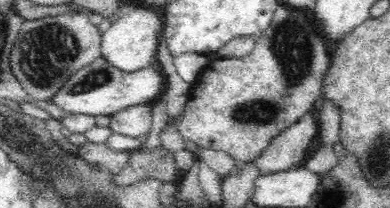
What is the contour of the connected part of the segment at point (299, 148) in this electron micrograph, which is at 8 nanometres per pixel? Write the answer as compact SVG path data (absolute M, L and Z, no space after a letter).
M314 109L283 129L282 133L264 149L264 153L254 161L260 166L261 175L286 171L304 161L306 151L310 149L312 139L318 136L318 131L320 119Z

